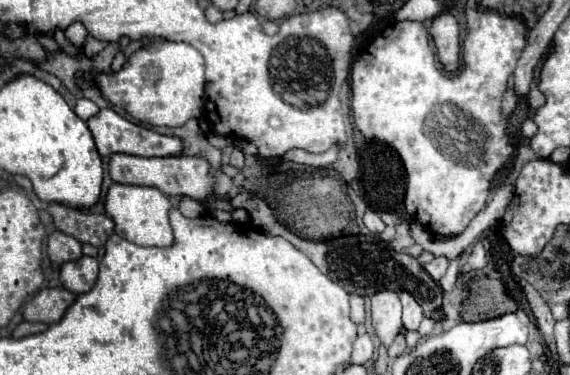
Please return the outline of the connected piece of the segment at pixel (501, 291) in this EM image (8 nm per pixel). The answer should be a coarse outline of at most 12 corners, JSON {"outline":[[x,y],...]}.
{"outline":[[482,276],[470,282],[462,304],[466,322],[516,310],[504,282]]}

